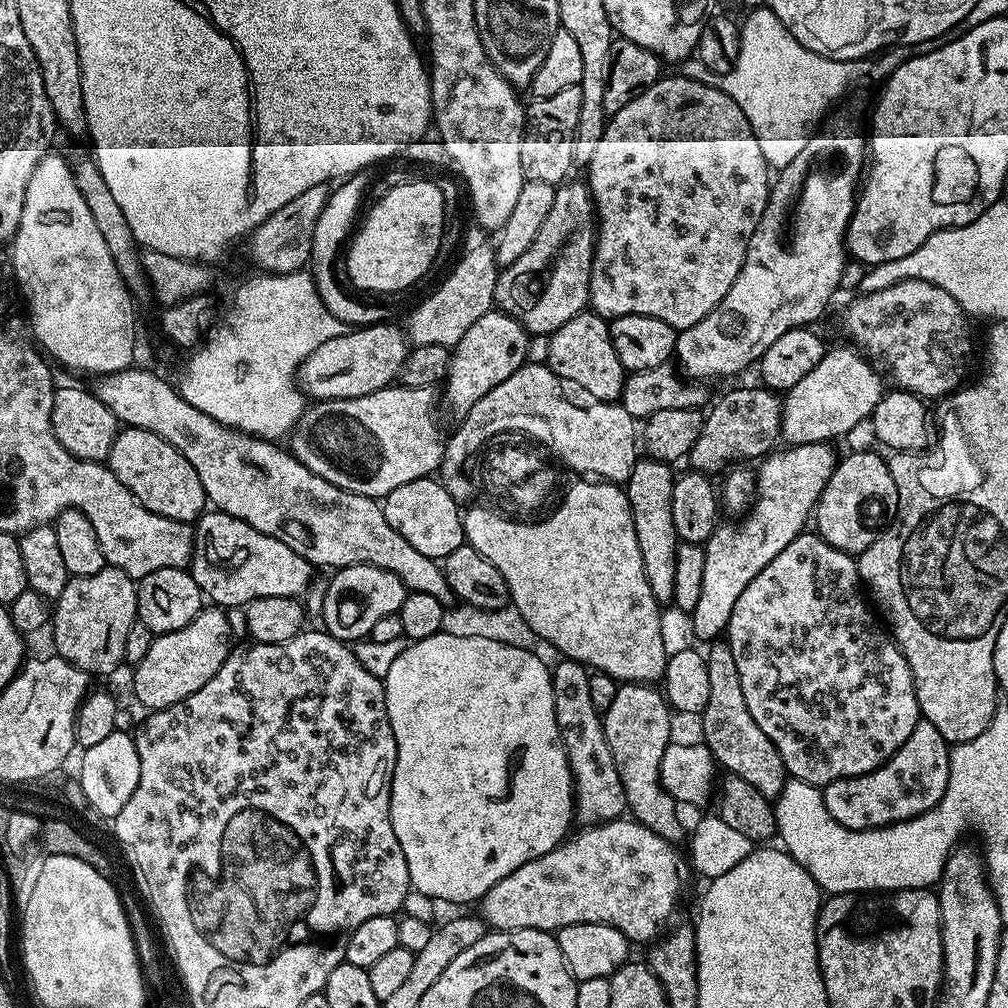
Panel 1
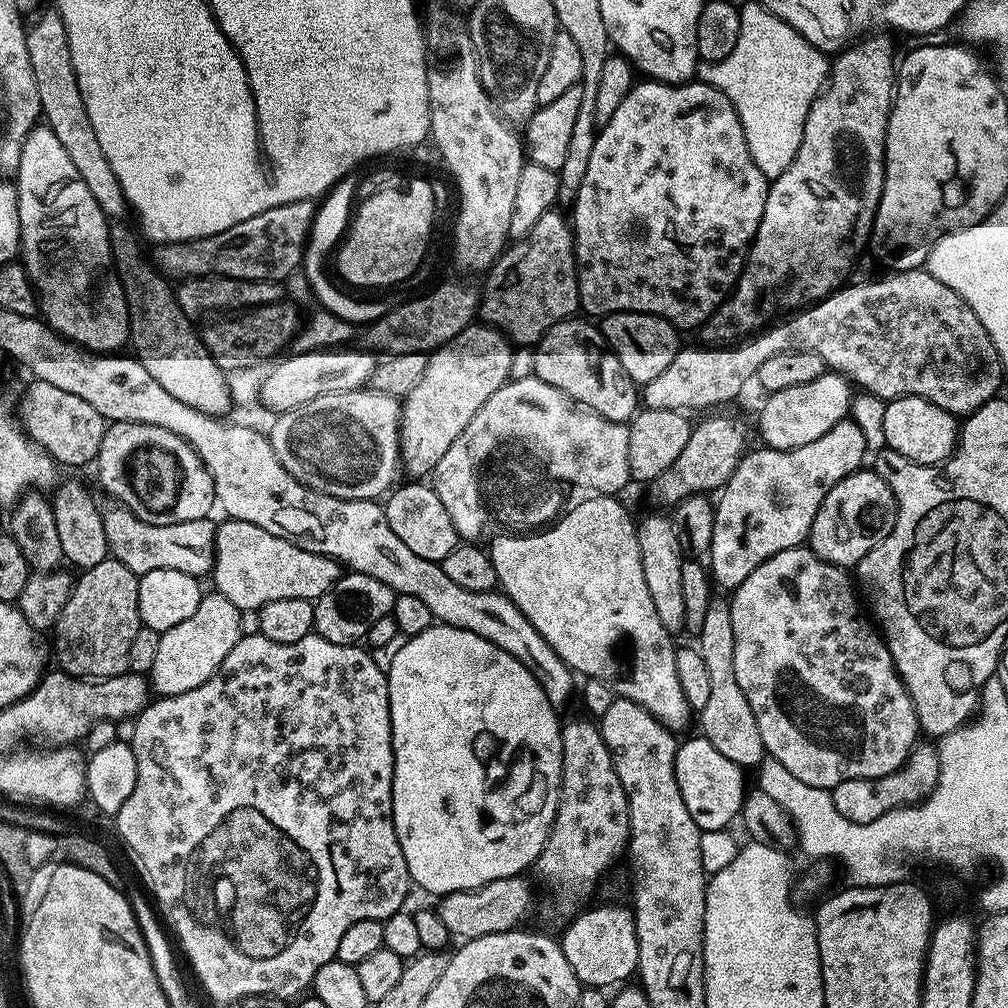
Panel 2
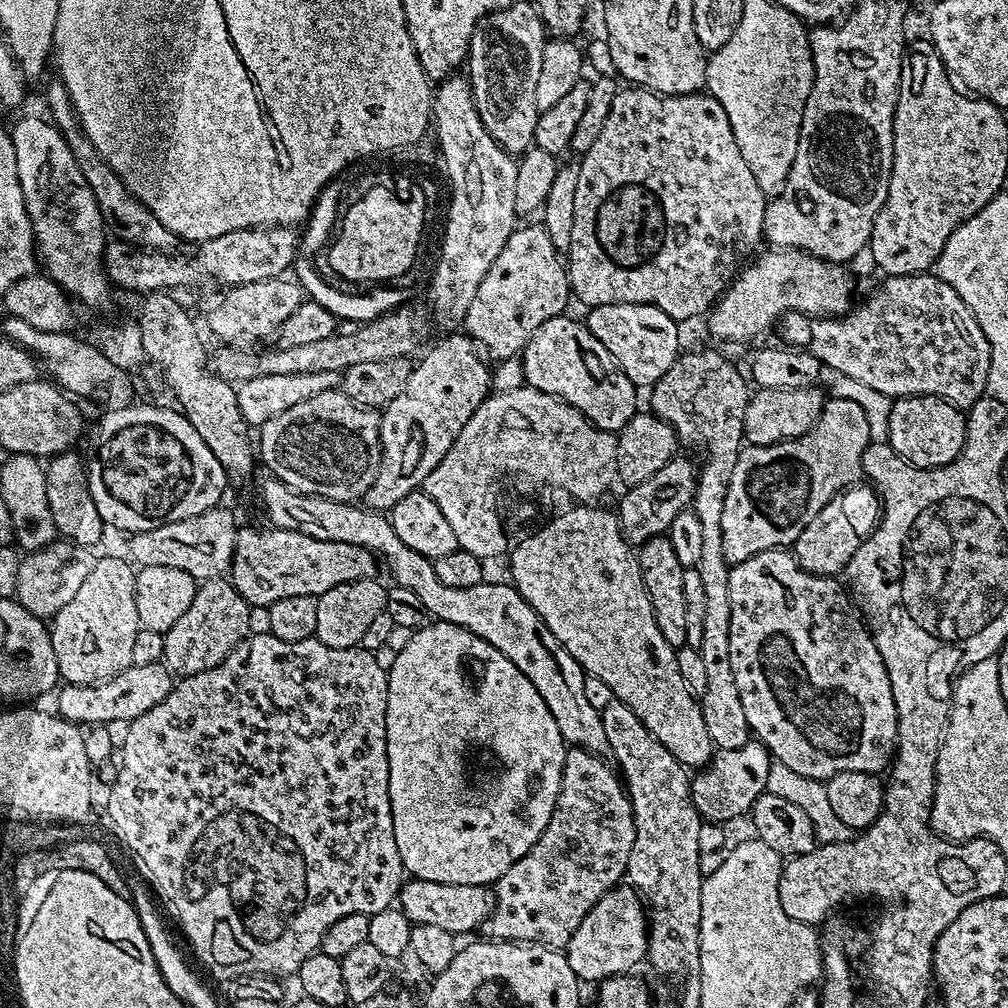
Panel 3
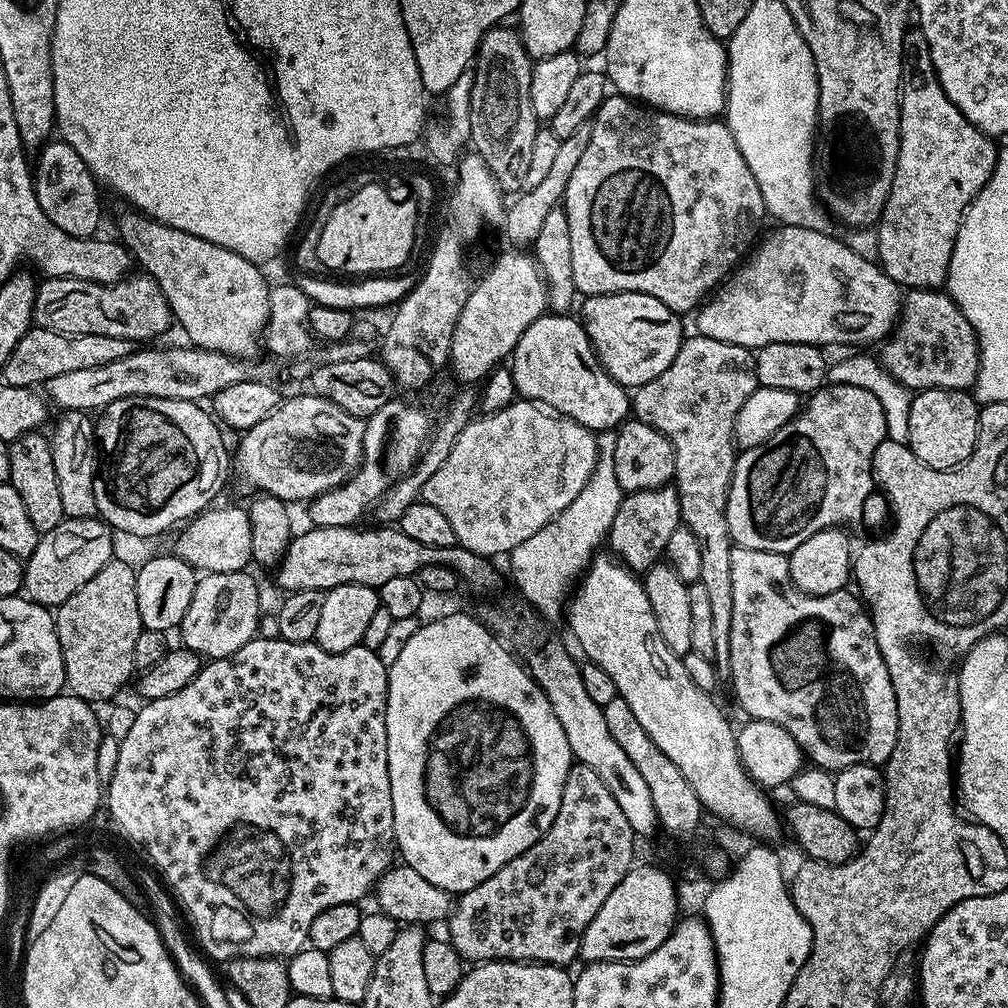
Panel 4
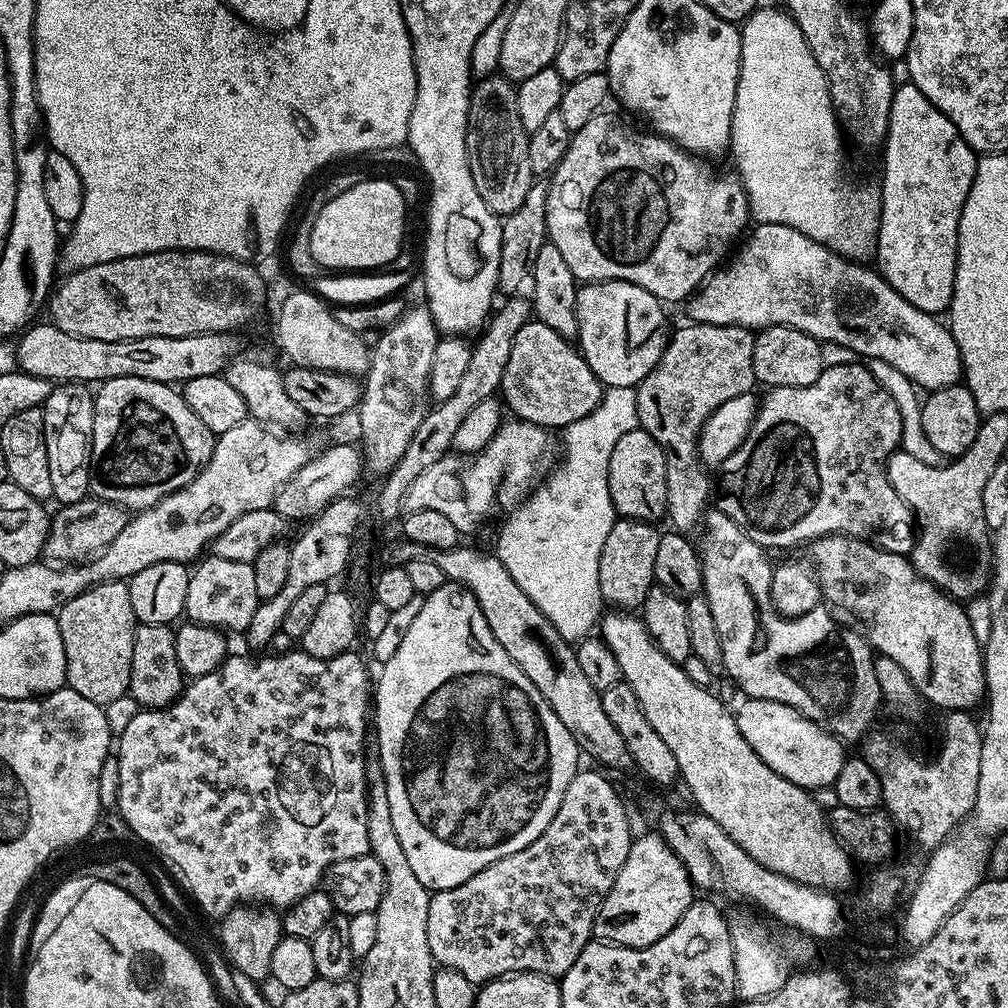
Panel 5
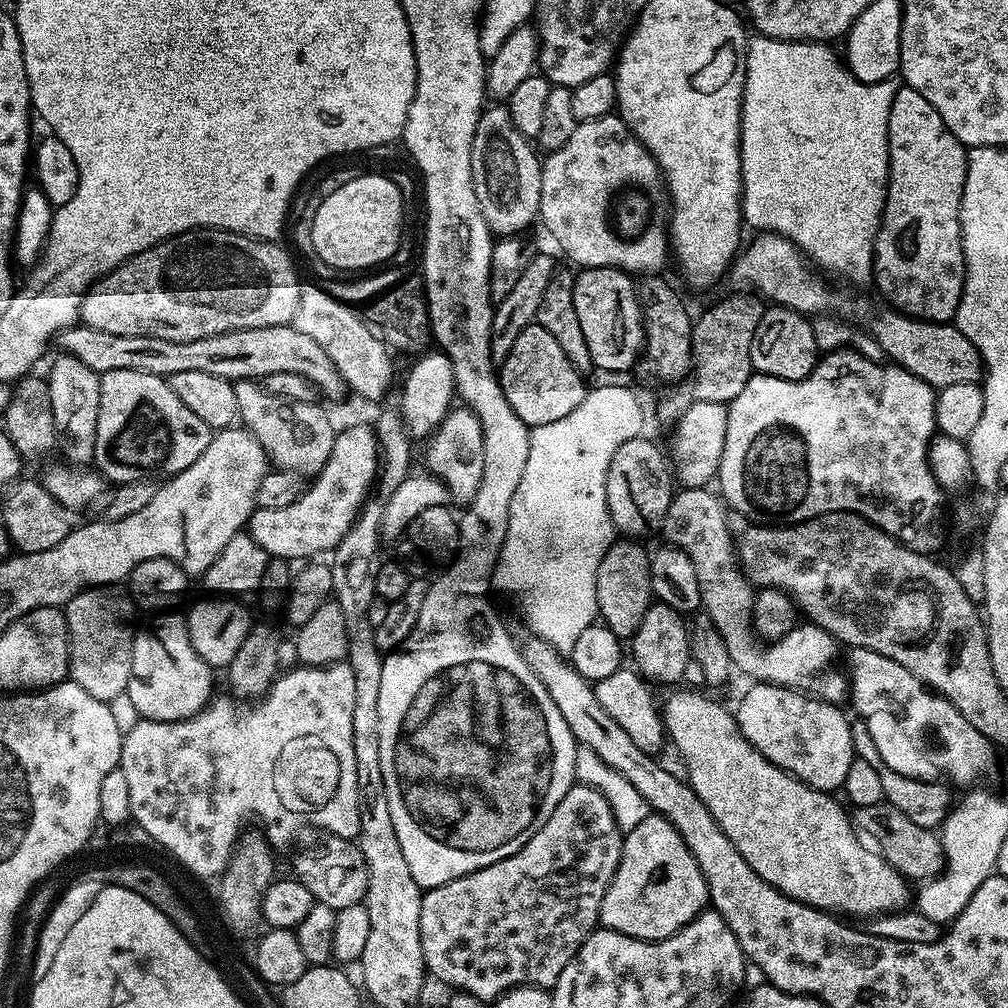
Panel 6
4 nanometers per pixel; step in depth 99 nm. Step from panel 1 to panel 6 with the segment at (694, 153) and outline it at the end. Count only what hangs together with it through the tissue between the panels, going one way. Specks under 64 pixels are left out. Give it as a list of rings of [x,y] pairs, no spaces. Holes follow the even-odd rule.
[[[609,114],[597,120],[581,120],[577,123],[574,134],[558,146],[558,150],[547,153],[540,165],[542,174],[542,194],[540,195],[539,223],[544,223],[544,228],[556,239],[556,244],[573,260],[577,269],[586,268],[620,268],[629,274],[656,274],[661,271],[664,263],[669,263],[670,249],[668,247],[668,225],[666,217],[670,212],[670,201],[666,195],[664,178],[660,175],[660,168],[656,165],[656,159],[644,149],[642,142],[628,127],[624,125],[619,115]]]

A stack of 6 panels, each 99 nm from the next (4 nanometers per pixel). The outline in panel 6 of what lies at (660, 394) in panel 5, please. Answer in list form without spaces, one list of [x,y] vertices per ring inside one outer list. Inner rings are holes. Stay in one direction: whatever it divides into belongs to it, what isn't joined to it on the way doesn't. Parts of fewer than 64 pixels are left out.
[[[744,290],[735,294],[737,296],[720,300],[713,308],[695,317],[692,326],[692,370],[679,384],[671,385],[665,391],[668,393],[656,408],[657,414],[667,422],[675,422],[694,402],[713,400],[715,404],[727,404],[753,376],[750,342],[754,342],[754,330],[758,330],[765,305],[759,295]]]

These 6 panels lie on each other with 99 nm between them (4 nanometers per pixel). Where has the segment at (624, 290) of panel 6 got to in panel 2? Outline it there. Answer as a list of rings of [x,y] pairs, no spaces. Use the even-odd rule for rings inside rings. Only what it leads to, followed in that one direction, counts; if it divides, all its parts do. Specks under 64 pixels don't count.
[[[612,312],[602,320],[602,340],[605,345],[615,354],[618,362],[622,362],[622,370],[636,385],[642,386],[650,382],[650,378],[655,378],[674,362],[674,354],[679,352],[682,341],[679,340],[677,329],[673,328],[667,320],[660,316],[647,316],[644,312]]]

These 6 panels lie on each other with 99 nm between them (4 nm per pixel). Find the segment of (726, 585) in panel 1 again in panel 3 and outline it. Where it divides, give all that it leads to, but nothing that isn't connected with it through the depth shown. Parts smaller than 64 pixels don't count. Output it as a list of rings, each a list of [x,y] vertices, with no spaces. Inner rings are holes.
[[[846,398],[827,399],[824,403],[824,409],[820,412],[820,417],[816,419],[816,424],[806,434],[802,434],[793,440],[780,440],[776,444],[758,444],[755,446],[741,447],[740,457],[734,466],[734,478],[730,478],[730,486],[726,490],[726,507],[722,510],[722,554],[726,554],[729,565],[741,564],[746,558],[750,558],[759,552],[765,552],[771,548],[787,549],[789,546],[795,545],[798,534],[802,534],[802,530],[806,530],[806,526],[810,526],[810,522],[814,522],[816,515],[822,510],[822,506],[826,506],[841,492],[859,485],[862,480],[862,454],[867,450],[872,436],[872,424],[869,413],[865,412],[863,406],[856,401],[847,401]]]

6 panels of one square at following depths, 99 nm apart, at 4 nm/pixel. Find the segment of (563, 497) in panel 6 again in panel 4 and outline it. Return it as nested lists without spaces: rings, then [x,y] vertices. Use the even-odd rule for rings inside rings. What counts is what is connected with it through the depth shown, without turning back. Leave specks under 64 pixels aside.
[[[604,434],[599,437],[596,469],[593,470],[586,486],[582,486],[582,494],[578,494],[578,498],[574,498],[574,502],[570,502],[570,506],[566,510],[562,510],[562,514],[558,514],[546,527],[538,530],[538,534],[526,538],[526,542],[522,542],[522,546],[518,546],[510,553],[512,576],[516,579],[517,586],[520,587],[521,593],[519,592],[519,595],[531,604],[544,617],[545,621],[553,622],[552,620],[558,619],[559,616],[561,619],[566,608],[566,601],[569,599],[578,577],[592,563],[594,553],[597,551],[595,548],[599,544],[605,543],[610,526],[614,522],[614,514],[618,514],[622,493],[618,486],[618,478],[614,474],[614,458],[612,455],[615,445],[616,441],[611,435]]]

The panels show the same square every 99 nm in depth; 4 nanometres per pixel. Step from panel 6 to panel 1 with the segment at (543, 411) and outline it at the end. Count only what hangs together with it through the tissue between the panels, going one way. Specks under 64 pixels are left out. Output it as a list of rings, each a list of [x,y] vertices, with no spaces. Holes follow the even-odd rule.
[[[591,310],[579,312],[558,331],[551,333],[550,354],[546,361],[554,374],[569,380],[577,388],[588,390],[599,400],[619,401],[624,385],[626,369],[612,345],[612,329],[609,321]]]

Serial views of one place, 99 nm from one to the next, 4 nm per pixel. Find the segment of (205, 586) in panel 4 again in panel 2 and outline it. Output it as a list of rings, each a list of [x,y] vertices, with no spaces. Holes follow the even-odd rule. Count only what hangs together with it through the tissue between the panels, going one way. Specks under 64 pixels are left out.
[[[215,590],[205,591],[198,602],[198,610],[194,610],[186,622],[178,622],[178,626],[160,633],[158,655],[154,657],[150,673],[151,691],[161,697],[198,690],[202,682],[206,682],[220,669],[226,654],[230,654],[240,640],[240,613],[230,598]]]

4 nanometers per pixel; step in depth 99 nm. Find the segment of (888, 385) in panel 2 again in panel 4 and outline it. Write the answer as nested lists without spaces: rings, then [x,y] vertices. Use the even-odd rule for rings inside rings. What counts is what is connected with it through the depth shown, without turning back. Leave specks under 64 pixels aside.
[[[911,289],[903,299],[901,303],[901,311],[897,319],[896,327],[892,330],[891,334],[887,337],[887,340],[881,345],[882,350],[878,353],[880,364],[886,369],[886,373],[895,382],[900,382],[902,385],[912,388],[911,391],[924,391],[926,389],[940,388],[940,389],[958,389],[965,391],[975,385],[977,376],[977,366],[980,364],[979,348],[976,342],[976,336],[973,334],[972,328],[969,323],[966,322],[965,316],[961,314],[960,308],[952,300],[952,297],[942,290],[937,289]]]

